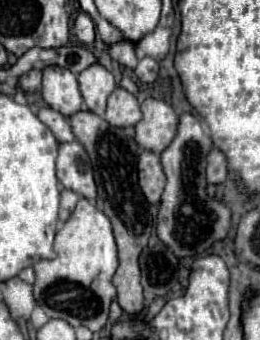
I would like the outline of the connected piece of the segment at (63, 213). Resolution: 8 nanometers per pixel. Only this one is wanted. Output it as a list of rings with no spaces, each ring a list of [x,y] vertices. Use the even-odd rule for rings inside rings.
[[[62,189],[62,195],[60,195],[60,223],[64,223],[70,217],[70,213],[76,207],[76,201],[78,201],[78,195],[74,191]]]

